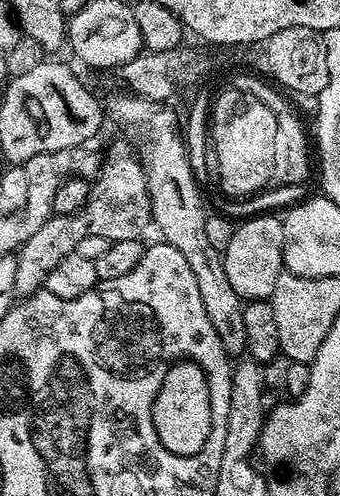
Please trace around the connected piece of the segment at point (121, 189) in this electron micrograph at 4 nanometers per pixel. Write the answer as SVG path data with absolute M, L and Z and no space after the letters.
M127 138L115 140L101 156L102 167L93 177L91 197L79 210L64 216L48 215L45 226L33 230L33 234L17 253L16 297L32 296L46 285L49 270L69 254L78 252L84 238L105 234L112 240L138 240L144 234L147 224L152 223L151 199L147 175L137 159L136 149Z

